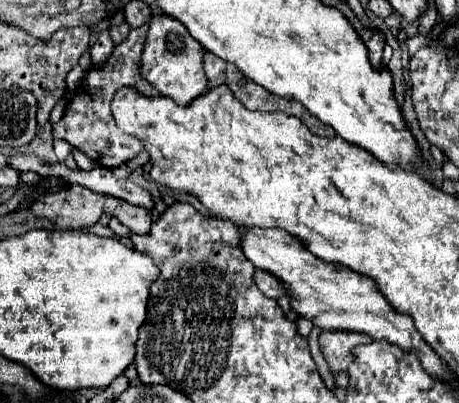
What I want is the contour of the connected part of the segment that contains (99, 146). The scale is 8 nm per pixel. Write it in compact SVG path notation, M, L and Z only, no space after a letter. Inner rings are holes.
M149 25L131 29L127 39L113 49L113 55L105 61L105 65L93 65L83 79L83 89L77 87L59 123L51 125L53 139L65 139L67 143L83 151L89 159L93 159L97 165L103 165L109 169L125 165L127 161L131 161L143 151L141 139L137 139L135 135L127 135L117 127L111 115L111 99L121 87L131 87L145 97L157 97L155 87L151 87L149 83L143 83L143 79L139 79L139 69L137 69L139 55L143 53L143 45L145 45L147 29Z

